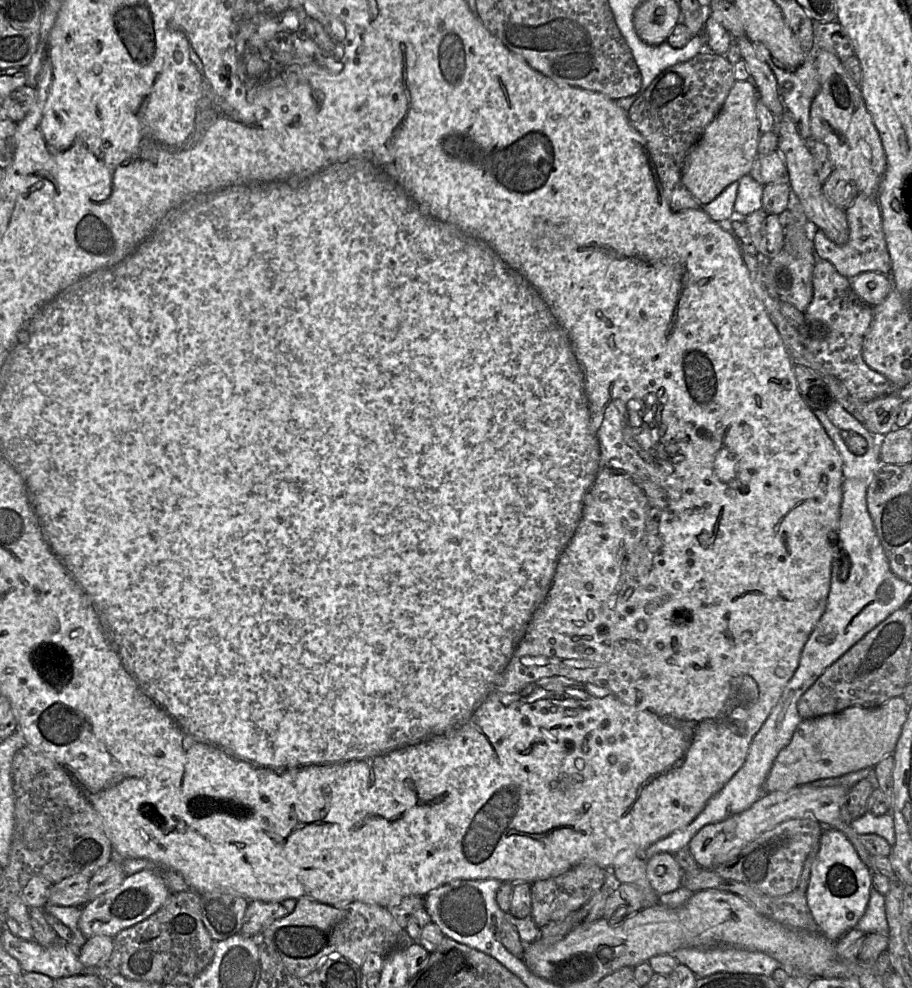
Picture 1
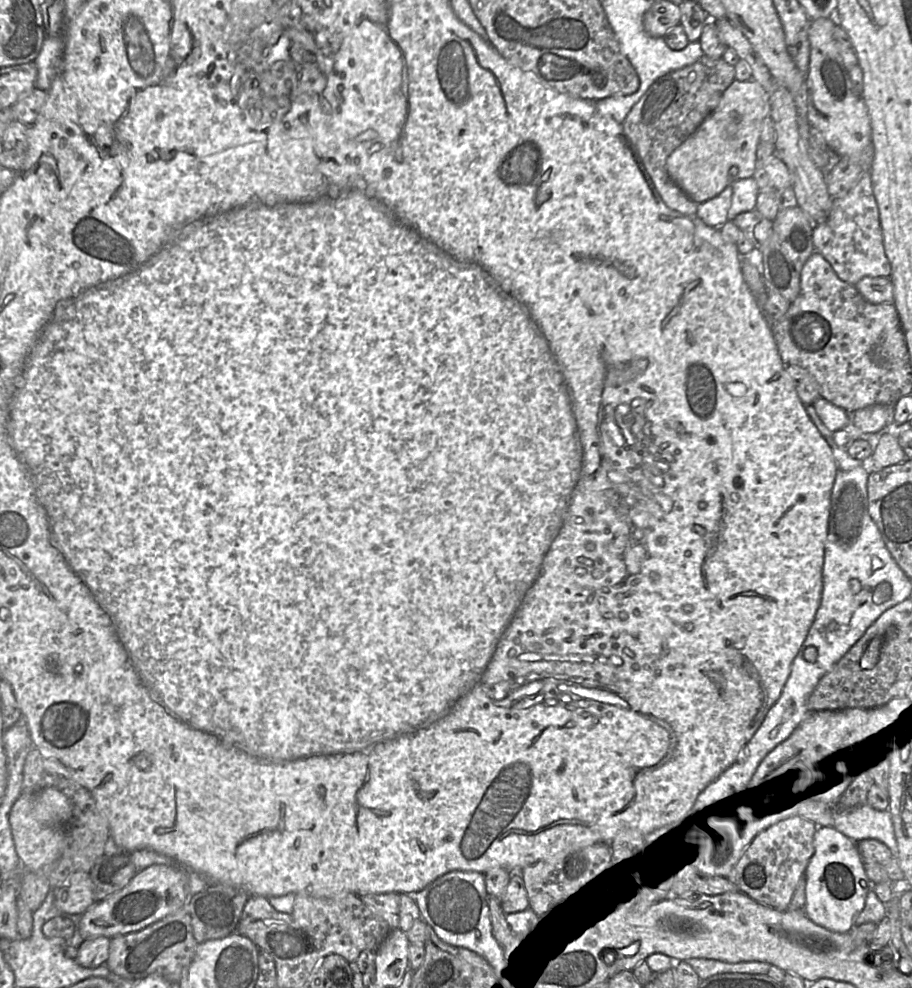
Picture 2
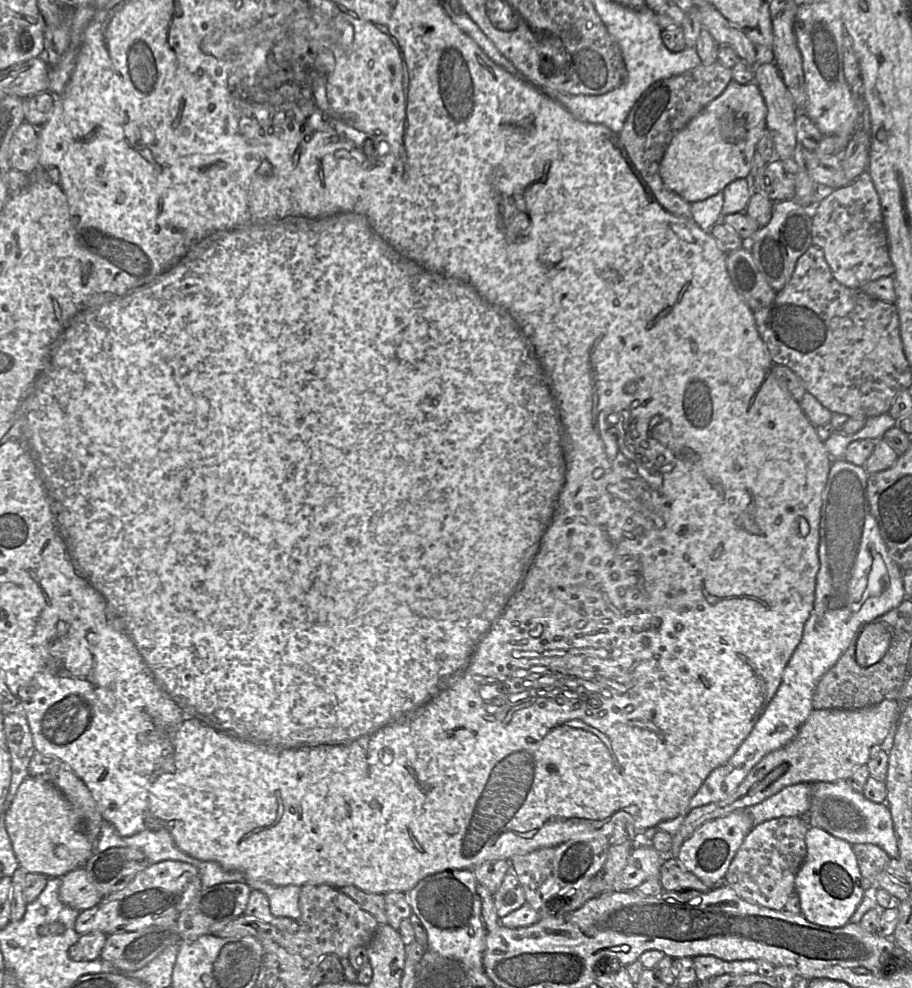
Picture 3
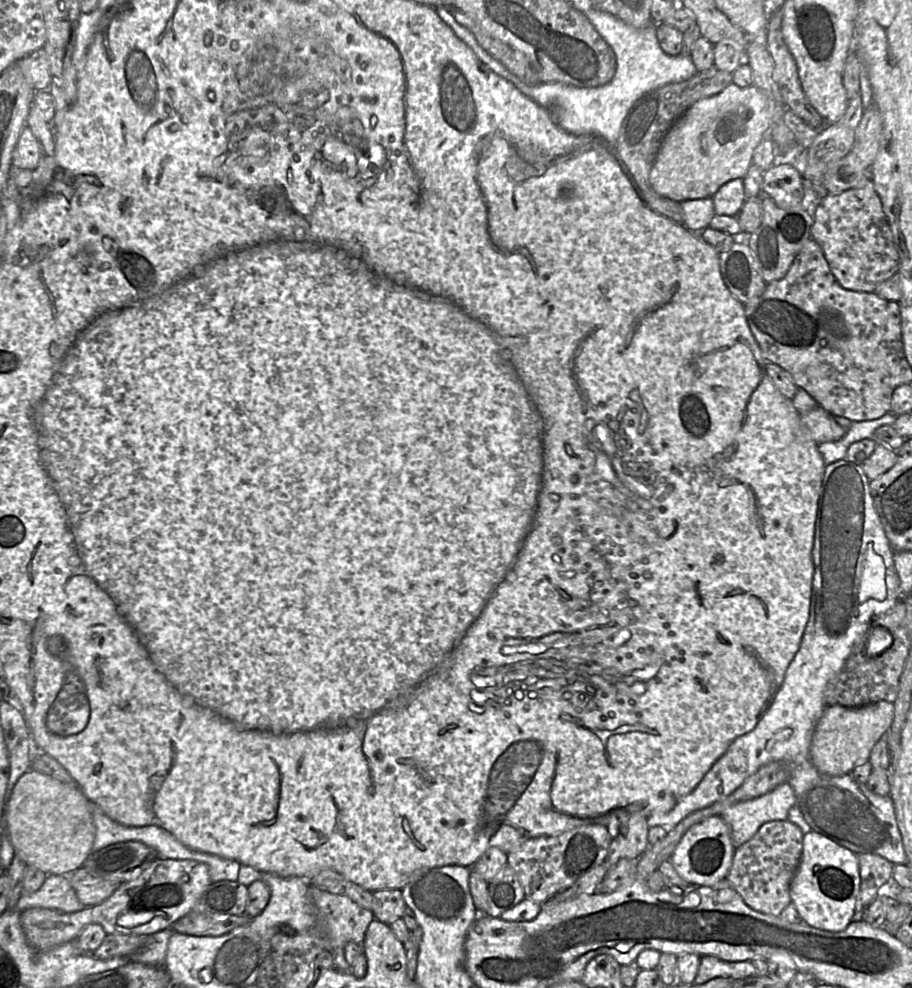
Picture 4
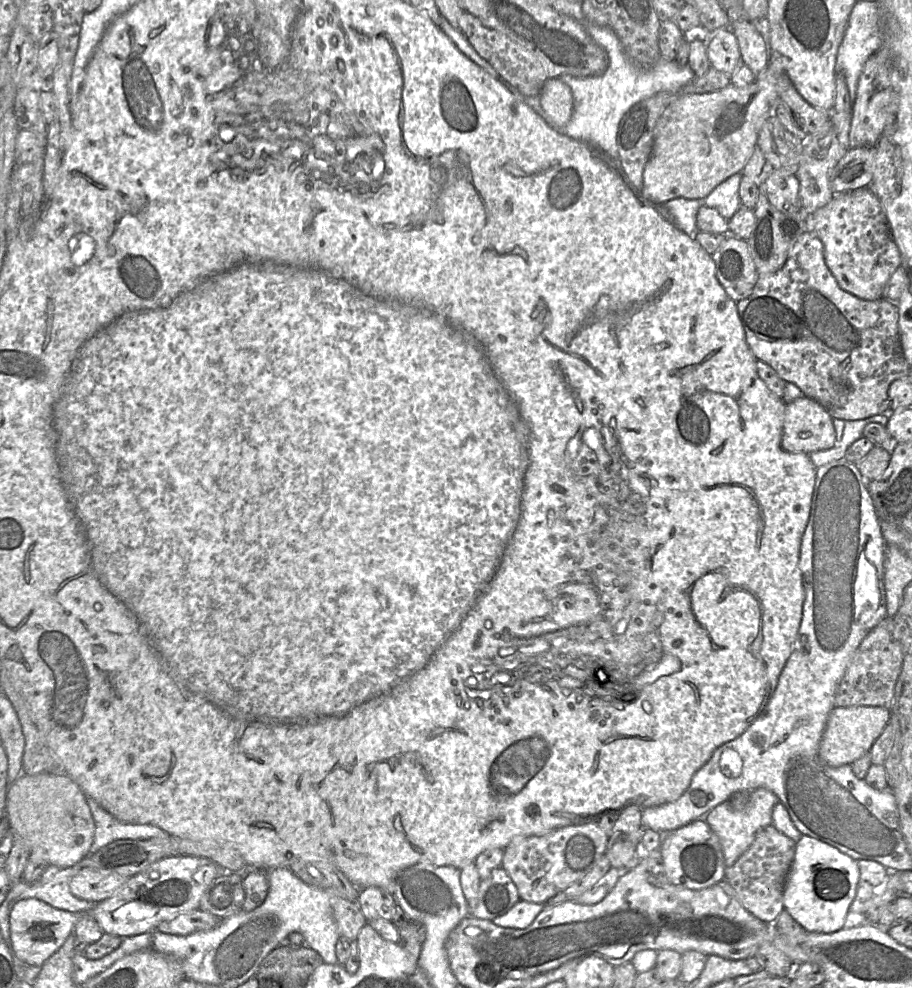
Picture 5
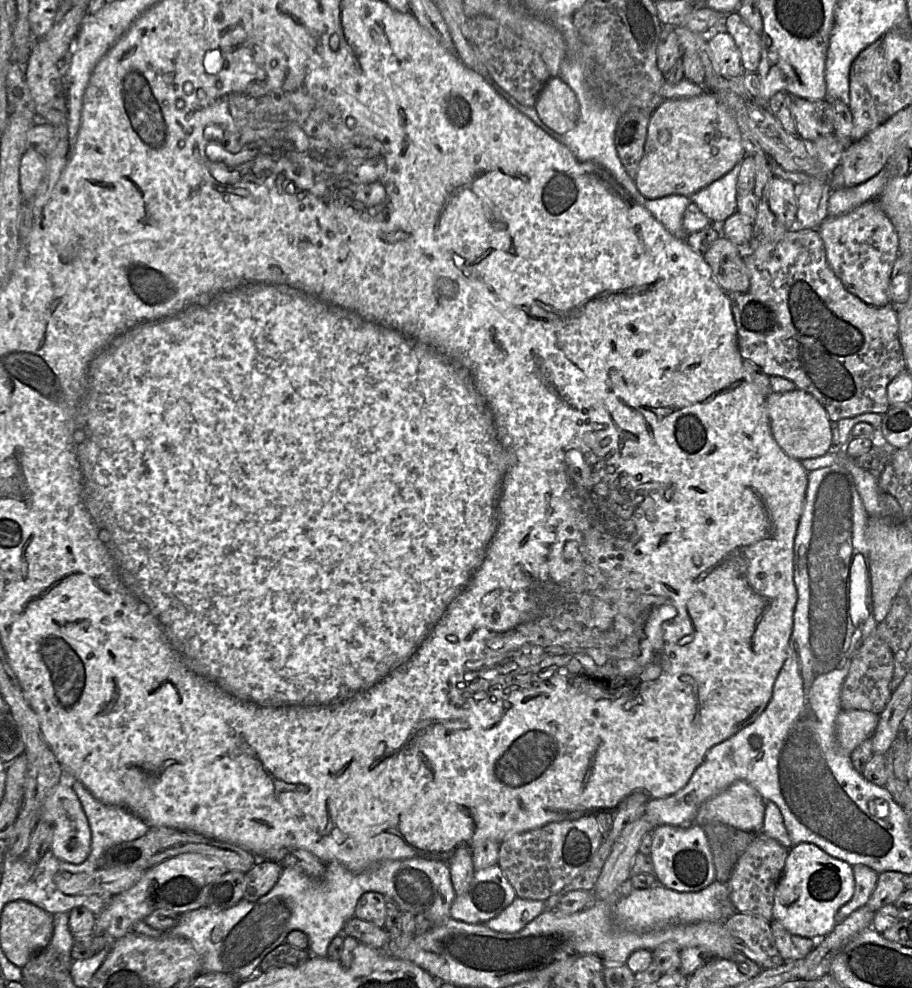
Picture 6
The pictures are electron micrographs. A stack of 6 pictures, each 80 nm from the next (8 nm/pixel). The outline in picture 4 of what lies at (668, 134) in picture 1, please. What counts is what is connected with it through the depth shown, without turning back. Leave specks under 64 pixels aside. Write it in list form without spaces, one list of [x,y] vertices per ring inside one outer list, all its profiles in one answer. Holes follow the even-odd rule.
[[[713,65],[708,70],[697,72],[689,79],[665,84],[647,92],[629,109],[621,124],[616,141],[616,149],[620,158],[651,209],[676,223],[683,224],[684,221],[681,205],[679,202],[658,195],[652,189],[649,181],[650,170],[665,135],[676,120],[695,102],[720,93],[731,82],[731,73],[719,70]]]

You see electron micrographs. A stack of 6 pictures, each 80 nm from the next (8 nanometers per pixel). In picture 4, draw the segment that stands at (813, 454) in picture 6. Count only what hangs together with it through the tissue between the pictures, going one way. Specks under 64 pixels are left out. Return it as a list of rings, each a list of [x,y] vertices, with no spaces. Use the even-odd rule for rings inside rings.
[[[822,407],[800,415],[801,424],[807,428],[812,439],[819,445],[838,441],[845,436],[847,429],[841,427],[829,412]]]

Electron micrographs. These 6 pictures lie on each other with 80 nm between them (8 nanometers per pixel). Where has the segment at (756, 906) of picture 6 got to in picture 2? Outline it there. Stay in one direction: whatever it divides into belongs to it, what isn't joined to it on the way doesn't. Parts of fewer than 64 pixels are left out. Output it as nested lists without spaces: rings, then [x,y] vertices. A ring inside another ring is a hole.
[[[787,817],[770,824],[746,845],[723,876],[756,902],[778,911],[787,910],[814,853],[817,828],[812,821],[800,817]]]

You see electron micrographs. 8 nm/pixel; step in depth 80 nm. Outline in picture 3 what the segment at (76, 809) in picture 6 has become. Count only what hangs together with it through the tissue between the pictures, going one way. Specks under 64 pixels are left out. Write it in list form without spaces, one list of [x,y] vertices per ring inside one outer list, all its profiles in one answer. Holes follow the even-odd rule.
[[[28,776],[19,786],[6,811],[5,824],[20,867],[27,872],[63,877],[84,867],[94,853],[94,844],[73,804],[52,783]]]

